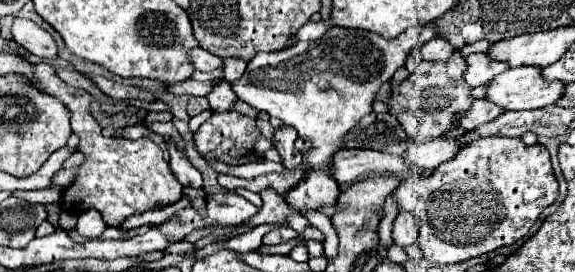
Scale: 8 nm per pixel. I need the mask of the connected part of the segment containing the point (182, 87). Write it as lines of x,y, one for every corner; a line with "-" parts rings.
187,79
187,81
181,81
181,83
171,83
171,91
175,95
197,95
197,97
203,97
205,93
209,93
213,81
207,81
207,83
199,83
199,81
193,81
193,79

